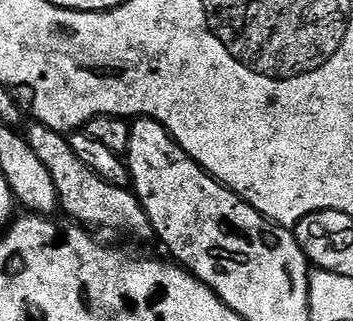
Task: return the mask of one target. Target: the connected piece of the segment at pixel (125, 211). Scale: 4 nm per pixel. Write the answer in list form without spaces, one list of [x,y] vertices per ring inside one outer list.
[[[36,121],[30,124],[28,131],[25,131],[26,141],[53,178],[58,191],[58,206],[62,212],[66,212],[64,214],[68,218],[86,228],[112,229],[115,233],[128,233],[129,236],[140,237],[143,241],[152,240],[149,217],[145,215],[138,197],[130,188],[111,183],[87,167],[71,149],[64,134]]]

